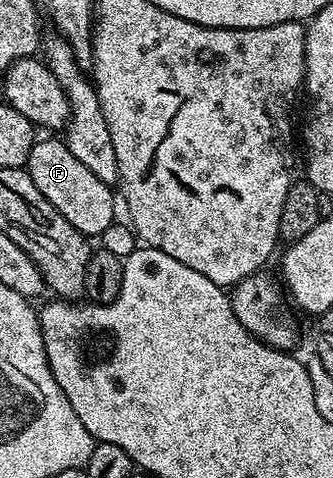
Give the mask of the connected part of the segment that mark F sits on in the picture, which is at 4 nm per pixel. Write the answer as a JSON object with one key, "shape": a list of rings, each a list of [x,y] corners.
{"shape":[[[39,138],[32,145],[32,153],[28,153],[25,171],[32,177],[32,181],[36,181],[36,189],[40,189],[40,193],[44,193],[44,197],[48,197],[51,205],[66,218],[68,225],[75,227],[84,236],[101,237],[104,229],[108,229],[108,225],[112,225],[116,221],[116,215],[114,215],[114,199],[116,203],[116,195],[115,192],[114,195],[110,192],[113,191],[111,184],[100,181],[100,177],[96,177],[96,173],[91,173],[76,158],[76,153],[72,153],[72,149],[66,147],[65,142],[61,138],[46,138],[50,139]]]}

